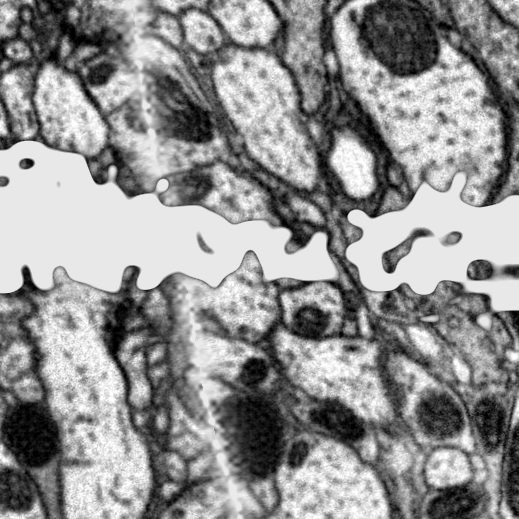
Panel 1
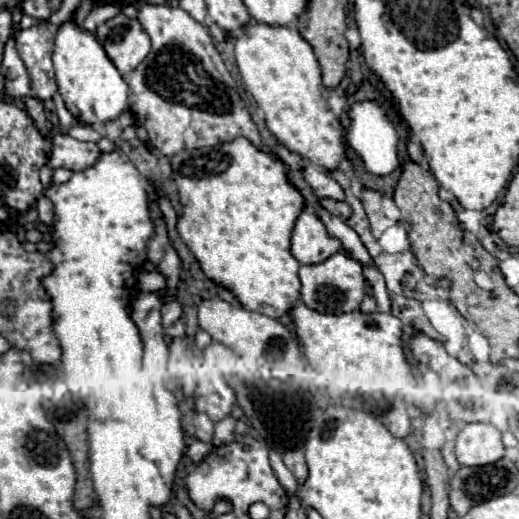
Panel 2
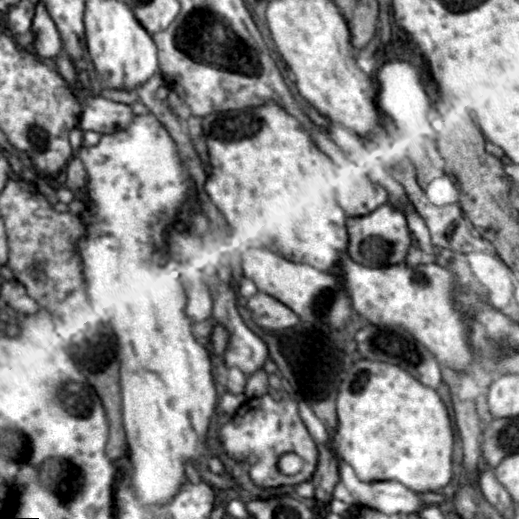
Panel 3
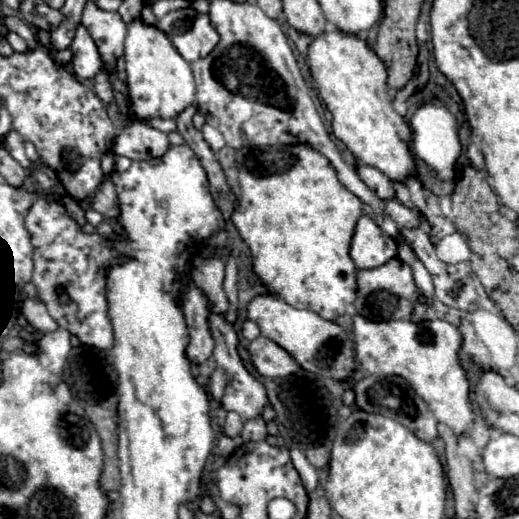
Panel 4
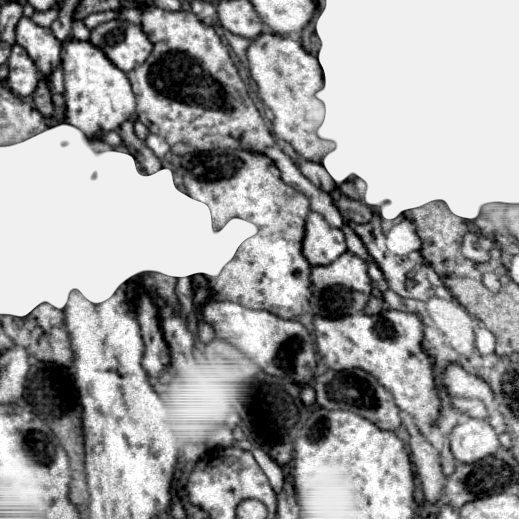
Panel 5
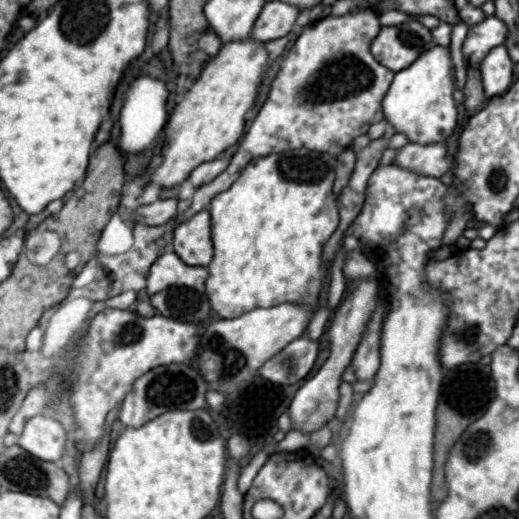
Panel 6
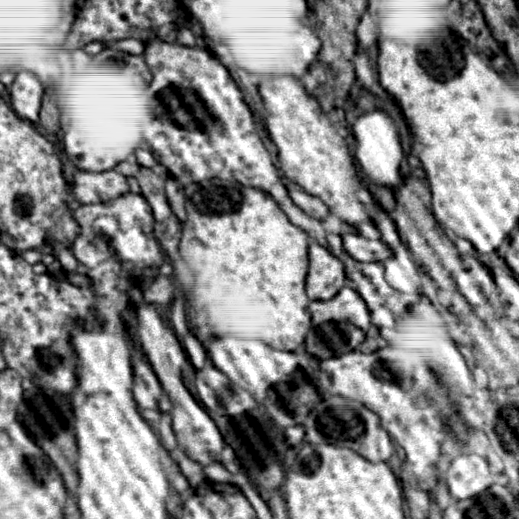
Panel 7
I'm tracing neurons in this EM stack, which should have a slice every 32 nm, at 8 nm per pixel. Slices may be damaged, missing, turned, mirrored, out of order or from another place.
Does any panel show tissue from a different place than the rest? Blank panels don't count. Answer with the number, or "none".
none

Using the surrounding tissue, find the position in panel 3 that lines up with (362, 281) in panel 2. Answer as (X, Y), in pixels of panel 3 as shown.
(408, 233)

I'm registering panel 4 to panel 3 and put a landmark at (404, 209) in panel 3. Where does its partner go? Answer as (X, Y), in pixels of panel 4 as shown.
(413, 264)

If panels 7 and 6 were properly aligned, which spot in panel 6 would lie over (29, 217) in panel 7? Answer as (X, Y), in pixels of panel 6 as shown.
(490, 193)

